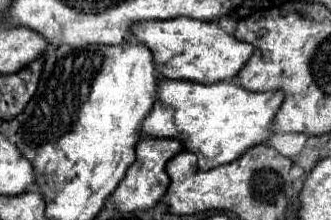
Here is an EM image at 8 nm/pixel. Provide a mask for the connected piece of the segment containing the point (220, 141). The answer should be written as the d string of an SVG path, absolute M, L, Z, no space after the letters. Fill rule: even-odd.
M163 79L159 83L159 93L157 93L157 103L153 105L151 113L141 125L141 131L151 137L173 137L179 139L191 153L197 155L199 159L199 169L207 171L211 167L227 165L239 159L247 149L265 143L273 135L273 121L275 115L283 103L283 91L265 91L265 93L255 93L243 89L239 83L231 81L219 81L211 85L201 85L195 81L173 81L173 79Z

